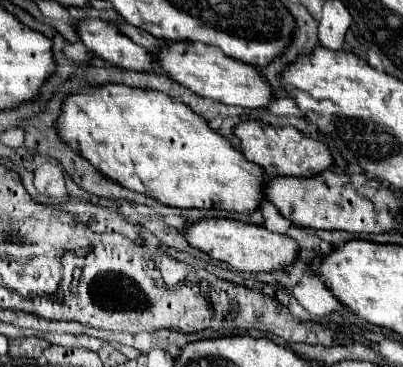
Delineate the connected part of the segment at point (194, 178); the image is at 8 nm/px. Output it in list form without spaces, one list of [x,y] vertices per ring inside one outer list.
[[[100,85],[82,93],[72,93],[64,99],[60,117],[56,119],[58,139],[78,145],[78,153],[96,167],[106,179],[122,187],[148,195],[170,207],[196,207],[196,209],[224,209],[238,213],[252,213],[264,201],[262,197],[262,169],[250,165],[246,157],[236,151],[222,135],[212,131],[206,121],[190,111],[180,101],[166,97],[160,91],[142,91],[126,85]]]

